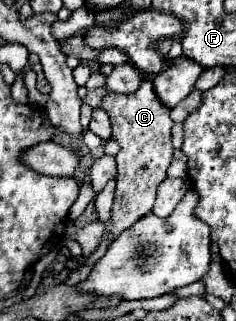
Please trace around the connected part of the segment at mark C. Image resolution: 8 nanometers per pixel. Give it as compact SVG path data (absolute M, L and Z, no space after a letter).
M146 79L136 93L130 93L130 95L110 93L110 95L106 95L100 107L110 115L112 137L120 143L120 151L116 155L118 177L116 177L116 195L114 195L114 205L112 205L112 221L106 225L106 235L104 235L100 247L96 249L96 253L86 259L82 269L72 271L74 275L68 277L66 285L78 285L78 283L86 281L92 267L94 267L94 261L98 261L108 249L106 239L110 235L118 237L136 219L140 219L152 211L152 205L156 199L156 187L164 181L166 169L172 161L172 151L174 151L172 143L170 143L170 129L172 129L170 109L166 109L158 101L150 79Z

